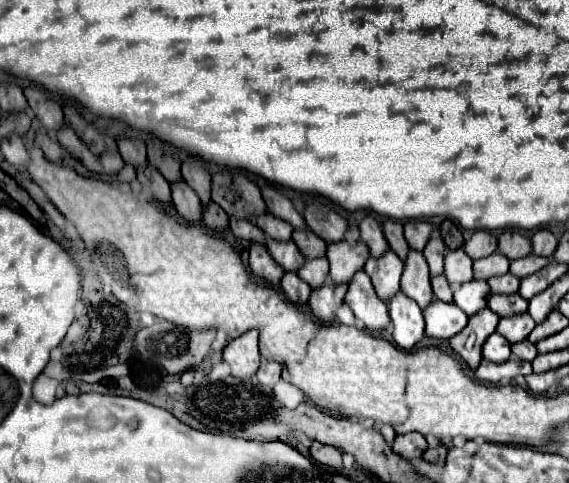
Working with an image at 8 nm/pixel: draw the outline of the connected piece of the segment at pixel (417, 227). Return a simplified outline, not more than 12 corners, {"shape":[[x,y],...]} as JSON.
{"shape":[[407,221],[405,239],[423,251],[431,233],[427,221]]}

